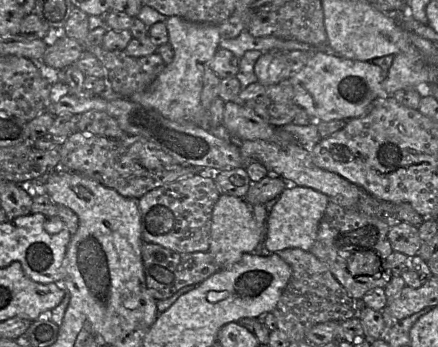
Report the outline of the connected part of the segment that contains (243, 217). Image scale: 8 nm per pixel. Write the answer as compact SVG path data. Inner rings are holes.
M220 194L212 210L208 253L219 269L231 268L243 256L263 243L263 227L254 219L251 206L245 199Z

